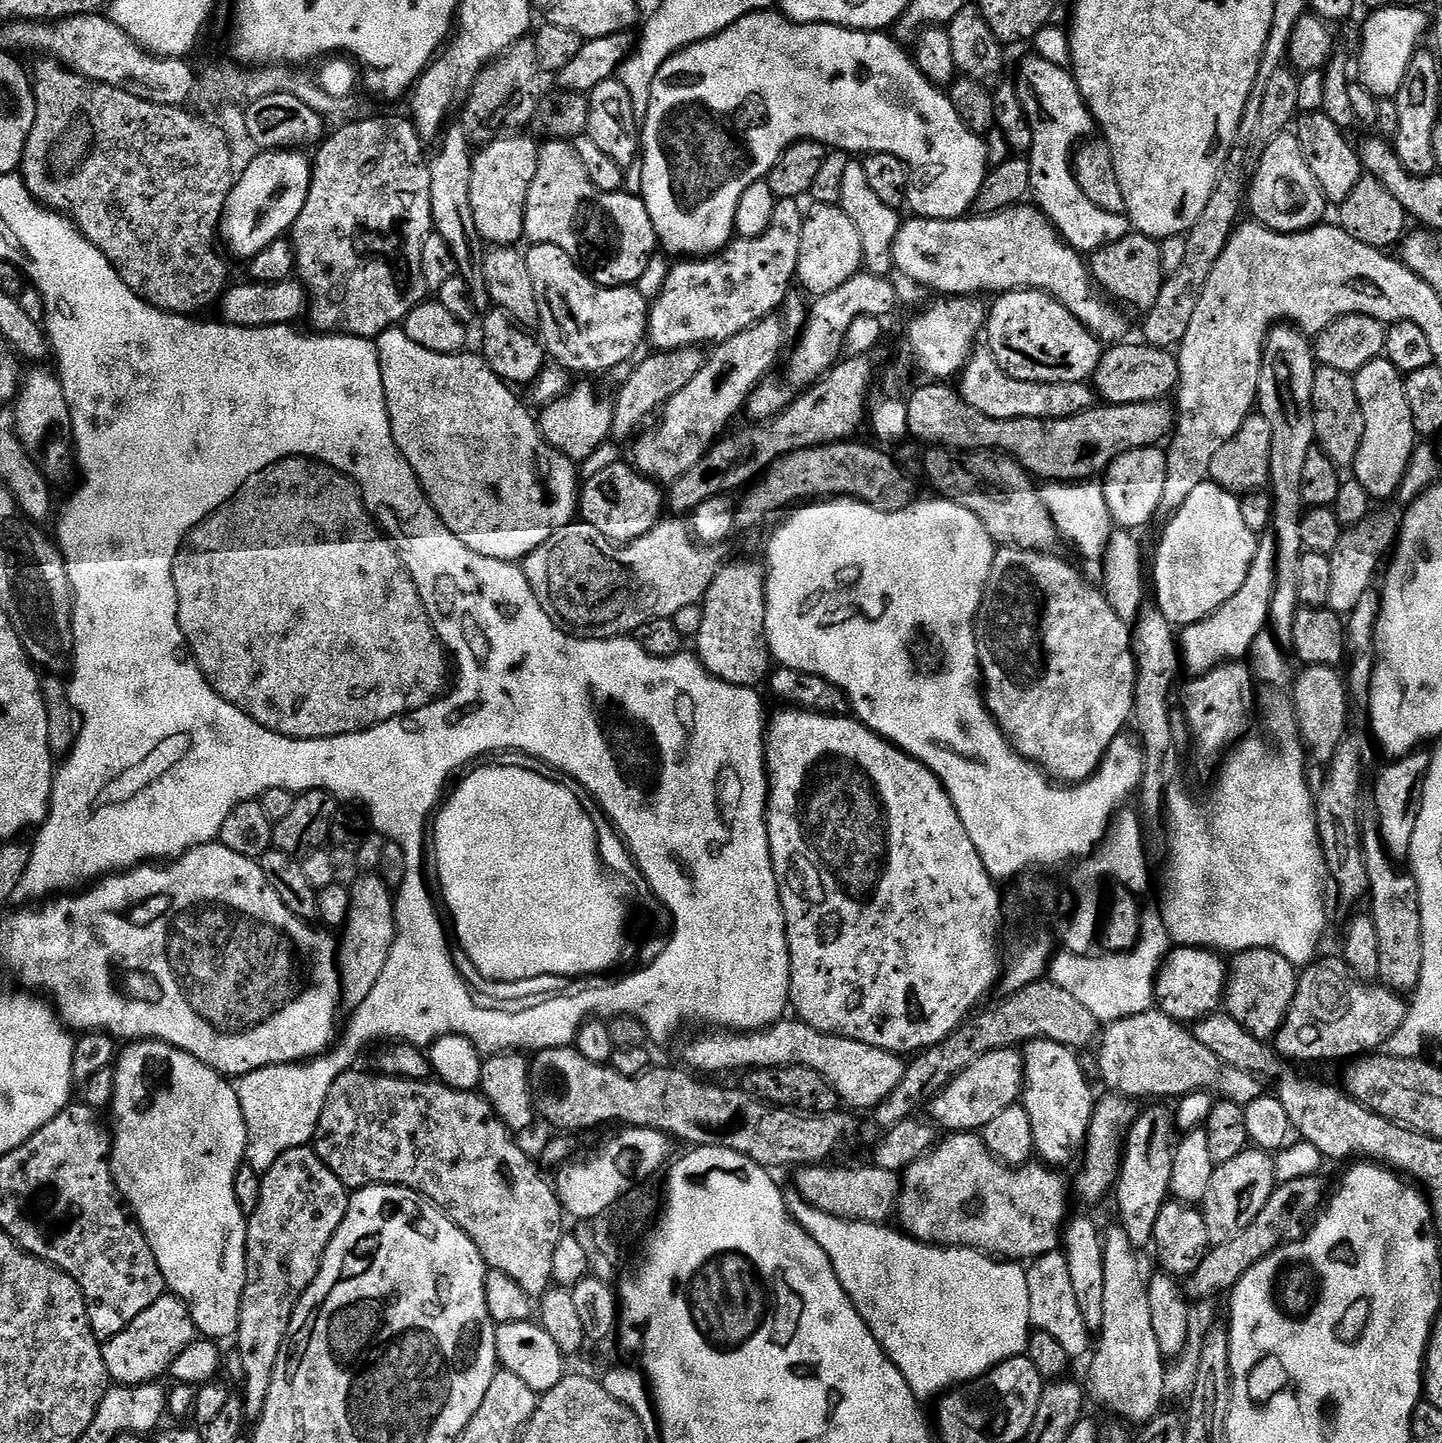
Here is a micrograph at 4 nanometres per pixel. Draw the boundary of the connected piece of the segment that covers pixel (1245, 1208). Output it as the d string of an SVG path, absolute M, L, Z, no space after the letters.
M1255 1146L1238 1154L1238 1158L1230 1158L1230 1162L1219 1165L1212 1175L1210 1190L1206 1190L1206 1198L1202 1202L1206 1230L1212 1245L1226 1242L1226 1238L1234 1238L1238 1230L1246 1230L1246 1226L1258 1218L1262 1206L1266 1206L1277 1183L1275 1159Z

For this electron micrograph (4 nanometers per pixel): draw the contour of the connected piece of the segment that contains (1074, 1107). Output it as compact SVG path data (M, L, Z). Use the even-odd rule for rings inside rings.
M1030 1040L1023 1045L1024 1091L1022 1103L1034 1126L1039 1159L1048 1166L1068 1164L1079 1157L1088 1143L1088 1131L1096 1100L1088 1076L1075 1051L1053 1040Z

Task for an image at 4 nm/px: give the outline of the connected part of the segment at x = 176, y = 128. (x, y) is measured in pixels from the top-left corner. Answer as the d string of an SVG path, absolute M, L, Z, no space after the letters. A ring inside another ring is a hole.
M44 58L39 61L41 64L37 66L36 72L34 68L34 75L32 76L32 89L34 90L34 98L36 99L36 117L34 118L34 130L30 130L30 138L26 144L26 150L24 151L24 162L22 165L22 175L24 178L24 184L28 188L30 195L36 199L37 202L44 205L46 208L53 209L69 218L71 218L76 227L79 228L80 233L87 238L98 250L102 250L102 254L109 260L112 265L119 272L120 276L126 282L126 286L130 286L130 290L138 298L142 298L147 304L153 304L153 306L160 312L171 312L174 316L187 316L189 318L195 317L196 312L204 312L208 307L215 305L219 301L220 297L224 295L226 289L229 287L230 279L228 280L228 264L224 261L225 253L219 252L216 249L218 245L218 237L220 235L220 220L224 216L224 207L228 201L228 196L232 192L232 186L234 183L234 171L232 172L232 148L228 145L228 136L215 124L212 120L207 120L204 116L195 116L192 112L187 112L189 109L184 106L177 106L174 104L155 104L149 100L143 100L141 96L135 96L133 92L127 92L121 88L115 88L114 86L106 86L102 82L97 80L91 80L86 78L78 72L73 72L64 67L59 60L53 60L51 58Z

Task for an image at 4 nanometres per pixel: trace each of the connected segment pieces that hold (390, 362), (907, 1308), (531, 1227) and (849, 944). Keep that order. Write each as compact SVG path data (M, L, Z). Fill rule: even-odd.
M400 326L387 328L382 335L375 337L374 343L380 359L386 410L390 418L394 442L406 458L406 462L414 470L414 474L420 483L420 489L428 497L433 510L440 515L440 521L467 548L482 554L486 558L520 562L523 561L524 557L529 556L531 552L538 550L538 546L542 546L542 542L546 542L546 538L550 538L550 534L554 534L562 526L571 524L577 519L580 503L578 482L576 484L577 465L569 456L563 456L561 452L557 452L555 448L550 447L545 442L544 435L540 433L537 417L535 415L531 416L520 405L519 398L512 393L515 391L503 380L496 377L494 370L490 370L490 366L485 362L483 355L471 356L471 351L465 350L455 356L447 356L446 354L438 354L434 350L426 350L422 346L418 346L418 342L410 342L410 338L404 332L403 327Z
M799 1194L789 1195L787 1202L788 1211L792 1213L792 1216L818 1242L818 1246L822 1246L822 1250L826 1250L826 1254L834 1266L834 1274L838 1278L838 1282L842 1282L846 1294L852 1300L852 1305L856 1307L861 1318L867 1322L868 1328L874 1334L874 1338L884 1347L884 1351L892 1359L894 1366L902 1374L902 1378L906 1378L906 1382L917 1400L927 1402L931 1396L933 1398L939 1397L961 1384L967 1384L980 1376L984 1376L991 1368L998 1366L1003 1360L1009 1360L1011 1356L1025 1355L1028 1350L1028 1338L1032 1335L1034 1329L1046 1334L1054 1334L1054 1338L1058 1338L1058 1343L1066 1349L1066 1354L1070 1358L1084 1355L1084 1357L1087 1357L1089 1355L1088 1336L1090 1336L1090 1330L1084 1324L1082 1310L1078 1310L1078 1297L1074 1294L1074 1282L1070 1280L1070 1266L1068 1265L1068 1259L1064 1257L1063 1251L1047 1252L1046 1255L1031 1261L1029 1268L1032 1269L1029 1270L1027 1276L1024 1273L1025 1265L1023 1263L1005 1262L995 1255L981 1252L979 1248L949 1248L939 1244L923 1244L920 1240L915 1240L913 1236L907 1235L895 1227L893 1227L894 1229L888 1228L892 1226L863 1224L857 1220L843 1220L837 1216L831 1216L808 1204Z
M349 1070L341 1074L330 1086L330 1094L326 1098L326 1106L322 1106L322 1118L318 1118L314 1147L318 1158L334 1170L334 1174L344 1183L345 1188L355 1190L357 1188L369 1188L371 1184L400 1184L404 1188L412 1188L420 1195L432 1201L440 1211L445 1212L449 1218L463 1230L469 1238L478 1246L484 1263L494 1272L507 1274L526 1290L534 1298L543 1296L544 1292L553 1287L552 1271L554 1270L554 1250L558 1242L566 1235L564 1220L566 1213L560 1207L560 1200L556 1196L556 1189L551 1183L544 1181L542 1173L536 1169L536 1164L516 1145L517 1137L509 1132L508 1127L501 1122L498 1114L485 1100L483 1095L476 1090L452 1088L446 1083L437 1082L435 1079L406 1080L403 1076L390 1076L387 1074L375 1074L367 1076L364 1072Z
M784 706L784 707L781 707L781 709L782 709L782 710L781 710L781 712L776 712L776 713L774 713L774 714L773 714L773 716L772 716L772 713L771 713L771 716L770 716L770 719L769 719L769 720L768 720L768 721L767 721L767 724L766 724L766 775L767 775L767 777L768 777L768 810L767 810L767 813L766 813L766 819L767 819L767 821L768 821L768 845L769 845L769 846L770 846L770 850L771 850L771 851L772 851L772 869L773 869L773 870L775 870L775 871L776 871L776 881L777 881L777 882L778 882L778 886L779 886L779 887L780 887L780 906L781 906L781 909L782 909L782 922L783 922L783 923L784 923L784 924L785 924L785 926L786 926L786 927L788 927L788 953L789 953L789 954L790 954L790 1004L791 1004L791 1007L792 1007L792 1008L793 1008L793 1009L794 1009L794 1012L795 1012L795 1008L796 1008L796 1012L795 1012L795 1015L796 1015L796 1016L797 1016L797 1017L799 1017L799 1019L802 1019L802 1020L805 1020L805 1022L806 1022L806 1023L808 1023L808 1024L809 1024L809 1025L810 1025L810 1026L814 1026L814 1027L815 1027L815 1028L817 1028L817 1029L818 1029L818 1030L822 1030L822 1031L823 1031L823 1032L827 1032L827 1033L828 1033L828 1035L830 1035L830 1036L845 1036L845 1037L846 1037L846 1038L850 1038L850 1039L851 1039L851 1040L857 1040L857 1041L858 1041L858 1042L866 1042L866 1043L867 1043L867 1044L869 1044L869 1045L870 1045L870 1046L878 1046L878 1047L879 1047L879 1048L881 1048L881 1049L882 1049L882 1050L886 1050L886 1051L887 1051L887 1052L894 1052L894 1053L897 1053L897 1054L905 1054L905 1053L904 1053L904 1052L908 1052L908 1053L907 1053L907 1054L919 1054L919 1053L921 1053L921 1052L923 1052L923 1051L924 1051L924 1049L925 1049L925 1048L932 1048L932 1047L933 1047L933 1046L934 1046L934 1045L935 1045L935 1044L937 1044L937 1043L938 1043L938 1042L942 1042L942 1041L943 1041L943 1040L944 1040L944 1039L946 1039L946 1038L947 1038L947 1036L948 1036L948 1035L950 1035L950 1034L951 1034L951 1032L954 1032L954 1031L956 1031L956 1029L957 1029L957 1028L959 1028L959 1027L960 1027L960 1025L961 1025L961 1024L963 1024L963 1023L964 1023L964 1021L965 1021L965 1020L967 1020L967 1019L969 1019L969 1017L971 1017L971 1016L972 1016L972 1015L973 1015L973 1013L975 1013L975 1012L976 1012L976 1011L977 1011L977 1009L979 1009L979 1008L980 1008L980 1007L981 1007L981 1004L980 1004L980 999L982 999L982 998L983 998L983 996L984 996L984 995L986 995L986 994L987 994L987 992L988 992L988 991L990 991L990 990L991 990L991 988L992 988L992 987L994 987L994 986L995 986L995 984L996 984L996 987L997 987L997 984L998 984L998 979L999 979L999 978L1000 978L1000 977L1001 977L1001 974L1002 974L1002 952L1001 952L1001 949L1000 949L1000 948L999 948L999 947L998 947L998 944L997 944L997 948L996 948L996 935L998 935L998 934L999 934L999 932L1000 932L1000 935L1001 935L1001 932L1002 932L1002 892L1001 892L1001 896L1000 896L1000 892L999 892L999 890L998 890L998 889L996 889L996 888L999 888L999 887L998 887L998 884L997 884L997 881L995 881L995 880L993 880L993 879L992 879L992 875L990 875L990 873L988 873L988 871L987 871L987 870L986 870L986 866L985 866L985 865L984 865L984 863L983 863L983 862L982 862L982 858L981 858L981 857L980 857L980 855L979 855L979 854L978 854L978 850L977 850L977 849L976 849L976 847L975 847L975 846L974 846L974 842L972 842L972 841L971 841L971 840L970 840L970 838L969 838L969 837L968 837L968 834L967 834L967 832L966 832L966 826L964 826L964 825L963 825L963 824L962 824L962 818L958 818L958 810L957 810L957 809L956 809L956 807L955 807L955 806L954 806L954 802L953 802L953 801L952 801L952 800L951 800L951 798L949 798L949 797L948 797L948 791L946 791L946 790L945 790L945 788L943 788L943 787L942 787L942 786L941 786L941 784L940 784L940 780L939 780L939 778L937 778L937 776L935 776L935 774L933 774L933 772L931 772L931 770L929 770L929 769L928 769L928 768L927 768L927 766L926 766L926 765L925 765L925 764L923 764L923 763L922 763L922 761L920 761L920 760L916 760L916 759L914 759L914 758L913 758L913 756L908 756L908 755L906 755L906 754L905 754L905 752L904 752L904 751L903 751L903 750L902 750L902 749L901 749L901 748L898 748L898 747L896 747L896 745L894 745L894 744L891 744L891 743L890 743L890 742L889 742L889 740L886 740L886 739L884 739L884 737L883 737L883 736L879 736L879 735L878 735L878 733L877 733L877 732L872 732L872 731L871 731L871 730L870 730L870 729L868 729L868 728L867 728L867 726L865 726L865 725L864 725L864 724L862 724L862 723L860 723L860 721L859 721L859 720L857 720L857 719L855 719L855 718L853 718L853 717L852 717L852 716L851 716L851 715L848 715L848 714L829 714L829 713L826 713L826 712L809 712L809 711L807 711L807 710L805 710L805 709L802 709L802 708L797 708L797 707L795 707L795 706Z

